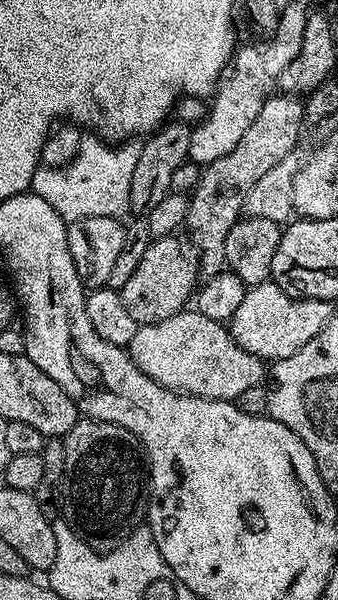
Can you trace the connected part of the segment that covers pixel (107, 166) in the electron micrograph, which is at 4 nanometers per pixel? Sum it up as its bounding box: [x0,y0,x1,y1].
[32,136,141,224]

